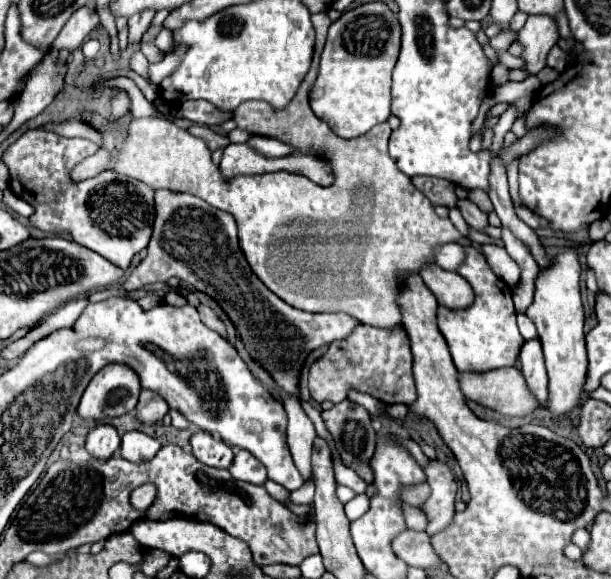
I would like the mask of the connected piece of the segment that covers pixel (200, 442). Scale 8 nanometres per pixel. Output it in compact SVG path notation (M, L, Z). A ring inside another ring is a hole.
M198 431L196 435L192 435L190 439L190 445L192 445L192 453L194 457L208 465L208 467L218 467L218 469L228 469L232 465L232 449L224 443L224 441L218 441L214 439L210 433L206 431Z

